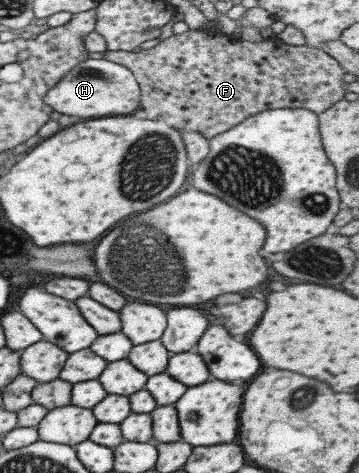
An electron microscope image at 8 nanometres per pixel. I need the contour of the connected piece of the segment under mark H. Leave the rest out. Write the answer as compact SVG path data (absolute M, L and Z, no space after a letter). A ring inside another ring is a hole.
M85 59L68 70L44 96L45 104L53 111L77 116L77 118L101 118L101 116L125 116L140 106L140 86L127 67L115 61Z

